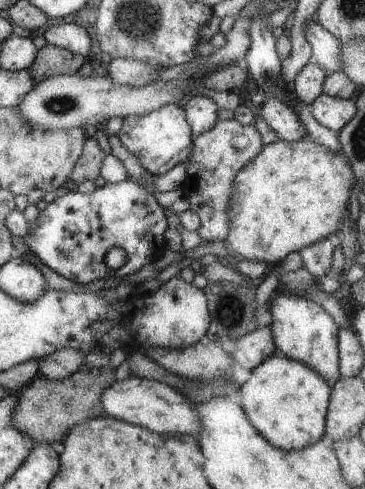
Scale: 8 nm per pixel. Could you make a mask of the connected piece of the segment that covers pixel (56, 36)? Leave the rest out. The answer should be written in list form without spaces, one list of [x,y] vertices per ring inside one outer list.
[[[55,25],[49,27],[44,35],[47,44],[51,44],[74,54],[89,55],[91,39],[87,30],[80,25]]]

